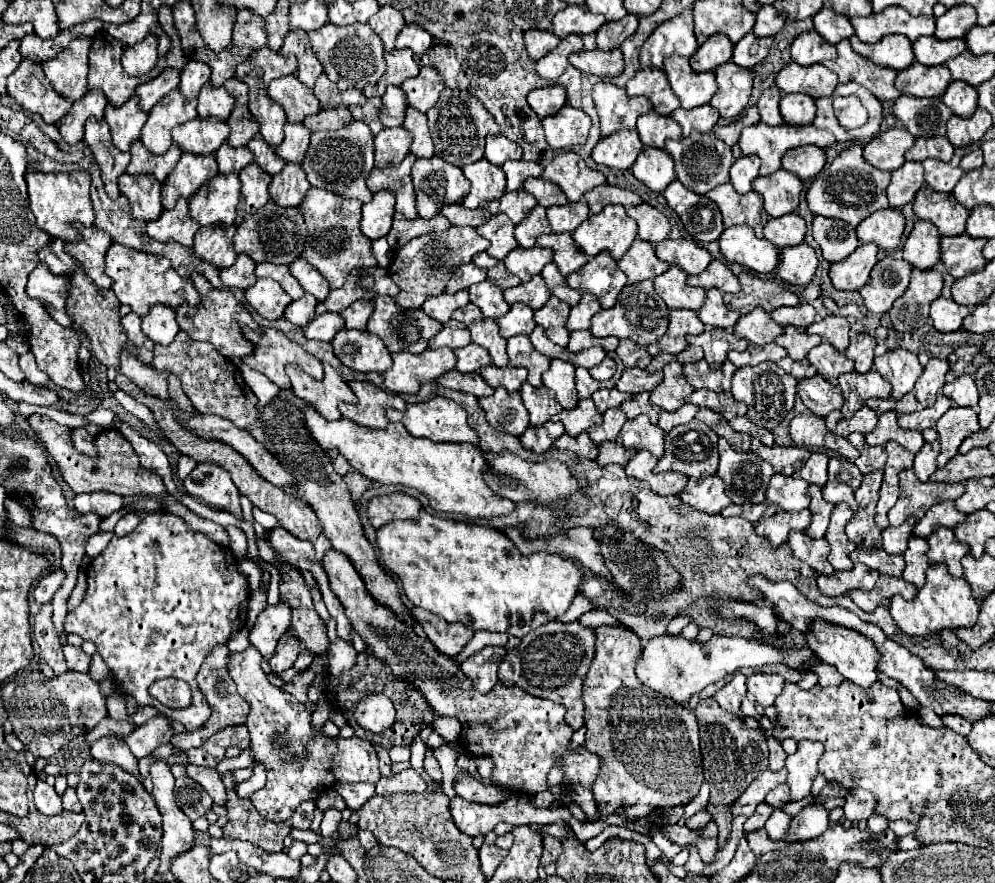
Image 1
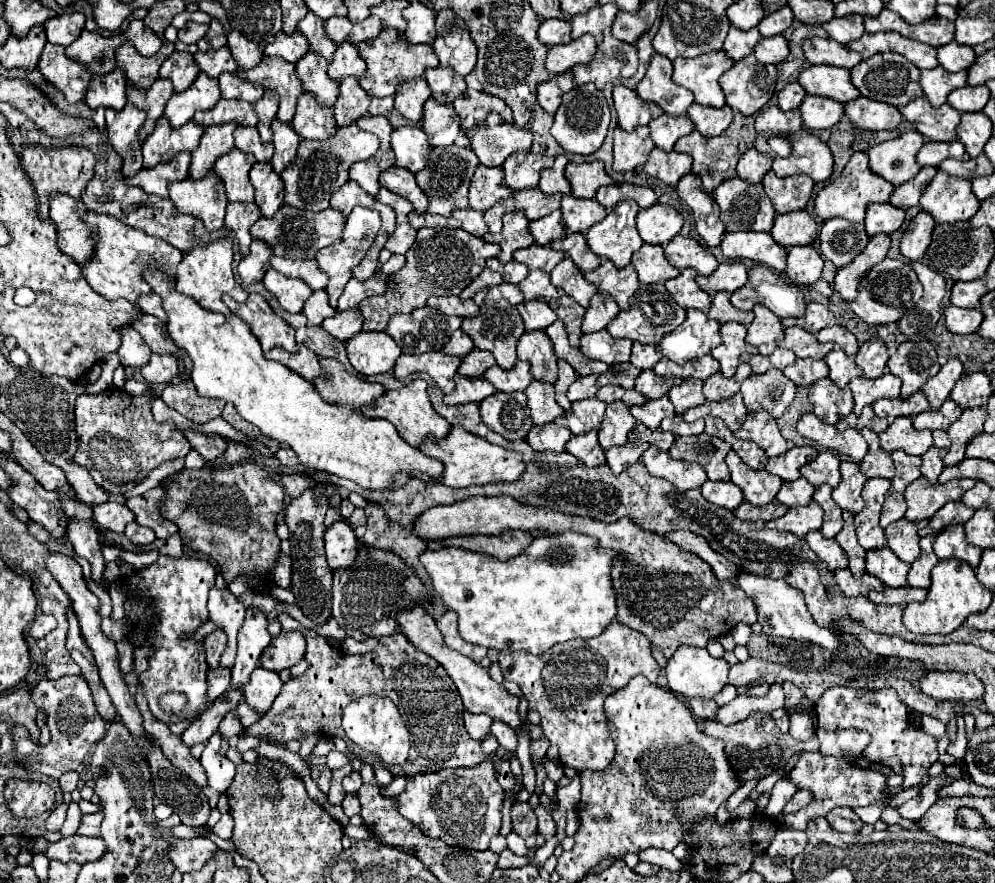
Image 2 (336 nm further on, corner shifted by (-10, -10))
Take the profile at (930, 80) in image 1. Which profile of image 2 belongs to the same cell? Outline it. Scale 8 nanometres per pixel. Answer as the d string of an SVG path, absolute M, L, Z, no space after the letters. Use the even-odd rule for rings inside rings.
M936 66L932 70L922 70L920 84L922 84L924 94L930 100L930 104L940 106L946 102L946 96L952 90L966 86L966 70L960 70L956 74L946 72L942 66Z

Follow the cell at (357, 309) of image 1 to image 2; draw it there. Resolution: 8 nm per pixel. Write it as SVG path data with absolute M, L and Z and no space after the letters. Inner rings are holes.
M422 228L416 242L406 252L406 264L402 270L388 278L388 290L380 296L366 298L360 302L360 312L364 316L364 332L382 332L394 314L408 314L416 308L426 306L428 296L458 296L484 268L486 258L498 256L500 246L488 244L466 230L450 228Z

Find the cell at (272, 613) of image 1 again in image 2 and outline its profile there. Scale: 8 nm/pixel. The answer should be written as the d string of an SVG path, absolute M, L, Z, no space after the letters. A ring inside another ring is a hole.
M258 666L252 672L248 686L244 686L244 702L250 708L254 708L254 712L264 716L270 710L274 698L280 694L280 688L282 688L282 682L278 674Z

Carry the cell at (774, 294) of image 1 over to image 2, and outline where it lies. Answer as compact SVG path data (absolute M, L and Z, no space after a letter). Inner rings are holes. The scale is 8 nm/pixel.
M760 264L752 266L746 286L742 286L740 290L736 290L732 294L732 304L740 310L752 310L756 304L762 304L762 306L770 308L780 318L800 316L800 302L804 302L804 294L796 284L786 282L784 276L778 276L778 274L774 274L772 270L768 270L766 266L760 266Z

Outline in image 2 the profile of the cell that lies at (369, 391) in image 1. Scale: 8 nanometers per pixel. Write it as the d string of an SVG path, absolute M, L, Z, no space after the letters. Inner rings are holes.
M318 358L322 368L322 378L314 380L314 386L318 394L334 404L350 404L356 410L362 408L362 404L372 404L378 396L384 394L384 386L366 382L354 374L350 374L342 362L336 358Z

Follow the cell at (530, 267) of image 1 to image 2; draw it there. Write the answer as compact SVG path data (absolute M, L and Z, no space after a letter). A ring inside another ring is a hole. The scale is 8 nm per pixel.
M532 244L528 248L522 248L522 250L516 250L514 252L514 260L516 262L526 264L530 270L538 268L538 270L544 270L544 272L552 272L554 266L562 258L564 258L562 252L552 250L550 246L540 246L540 244Z

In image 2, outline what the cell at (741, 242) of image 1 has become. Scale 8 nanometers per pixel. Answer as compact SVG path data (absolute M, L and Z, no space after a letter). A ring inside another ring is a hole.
M724 232L720 248L730 260L752 260L778 274L786 268L788 250L774 242L768 232Z

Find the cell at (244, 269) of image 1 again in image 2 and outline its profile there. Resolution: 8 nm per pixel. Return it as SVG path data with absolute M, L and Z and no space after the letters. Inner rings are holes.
M254 240L250 244L250 254L244 256L238 264L238 274L240 278L250 284L250 282L260 282L262 276L266 274L266 270L270 268L270 256L272 256L272 248L266 246L266 242Z

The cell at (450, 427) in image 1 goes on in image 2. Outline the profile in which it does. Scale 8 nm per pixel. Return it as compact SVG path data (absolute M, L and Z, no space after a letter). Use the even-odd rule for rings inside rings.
M422 378L412 380L410 384L402 386L400 390L386 390L386 394L382 394L380 400L374 402L374 406L366 406L366 416L370 418L384 418L388 422L392 422L400 434L400 438L404 438L410 446L420 446L420 442L426 436L436 436L436 438L444 438L450 430L450 422L446 418L442 418L430 404L428 392L426 392L426 382Z

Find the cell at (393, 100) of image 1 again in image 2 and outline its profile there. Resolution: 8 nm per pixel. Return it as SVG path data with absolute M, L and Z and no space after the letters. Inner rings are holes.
M424 78L406 80L396 90L396 110L404 114L410 122L418 122L422 118L422 106L430 98L430 88Z

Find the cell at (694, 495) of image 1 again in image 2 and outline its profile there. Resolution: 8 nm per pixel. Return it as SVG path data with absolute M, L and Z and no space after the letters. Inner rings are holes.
M706 480L702 484L702 496L716 504L716 506L722 506L722 508L728 508L728 510L736 510L736 506L742 504L744 500L744 494L740 490L740 486L736 486L734 482L712 482L712 480Z

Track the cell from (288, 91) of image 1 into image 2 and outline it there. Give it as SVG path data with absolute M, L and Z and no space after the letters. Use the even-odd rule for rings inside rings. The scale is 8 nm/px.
M310 50L308 54L304 54L304 58L296 62L296 74L300 76L306 92L316 94L316 100L322 106L332 108L338 98L338 82L332 82L328 78L326 66L326 58L320 58L316 52Z

